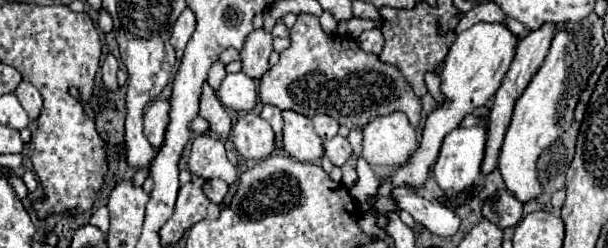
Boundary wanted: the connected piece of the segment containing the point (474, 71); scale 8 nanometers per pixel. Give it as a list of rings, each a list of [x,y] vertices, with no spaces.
[[[478,22],[472,28],[458,34],[456,42],[448,50],[448,56],[444,60],[444,70],[440,74],[440,78],[442,78],[440,92],[444,94],[444,102],[440,102],[428,114],[420,146],[410,154],[410,158],[390,178],[382,178],[378,184],[378,194],[376,194],[376,200],[372,204],[378,228],[386,228],[388,226],[388,214],[398,212],[396,198],[394,198],[392,190],[396,186],[404,186],[404,188],[412,188],[412,190],[422,188],[424,182],[428,180],[430,168],[434,166],[434,162],[440,154],[440,148],[442,148],[446,134],[452,132],[454,128],[458,128],[468,112],[474,112],[478,106],[484,106],[496,94],[496,90],[500,88],[502,78],[508,72],[508,66],[512,62],[514,46],[516,46],[516,36],[502,24]]]

